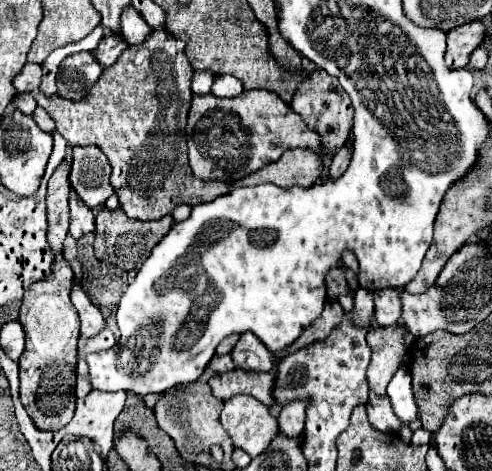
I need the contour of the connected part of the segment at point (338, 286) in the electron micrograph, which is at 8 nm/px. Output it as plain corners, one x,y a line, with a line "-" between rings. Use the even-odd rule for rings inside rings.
332,267
328,273
326,273
326,291
328,291
328,297
336,299
338,295
348,295
348,283
344,281
344,273
338,269
338,267

